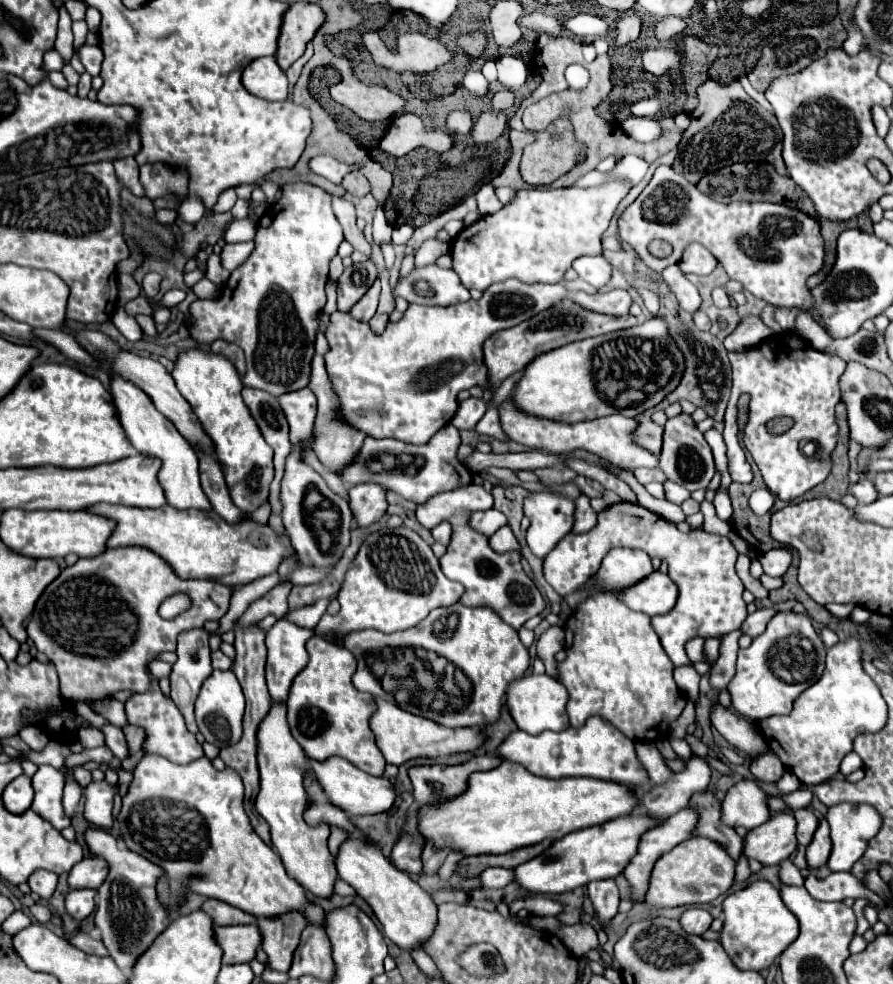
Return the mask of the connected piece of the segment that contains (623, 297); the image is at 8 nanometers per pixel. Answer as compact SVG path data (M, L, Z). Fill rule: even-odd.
M612 289L612 291L606 291L606 293L598 291L594 295L578 291L572 297L572 301L582 305L584 309L598 311L598 313L608 313L608 315L618 315L618 317L626 315L630 305L632 305L632 297L626 289Z

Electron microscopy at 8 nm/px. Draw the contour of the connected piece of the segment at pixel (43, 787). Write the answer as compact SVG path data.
M42 765L36 775L32 777L34 787L34 801L32 811L50 821L58 831L70 825L70 819L64 813L62 807L62 789L64 789L64 775L60 769L54 769L50 765Z

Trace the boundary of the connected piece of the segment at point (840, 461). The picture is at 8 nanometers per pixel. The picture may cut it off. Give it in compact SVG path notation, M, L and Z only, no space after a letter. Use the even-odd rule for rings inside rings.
M840 401L838 403L838 457L836 457L836 465L832 467L830 477L822 483L816 485L814 489L810 489L804 499L816 499L816 497L830 497L830 499L842 499L848 491L848 469L850 469L850 461L848 461L848 419L846 419L846 405Z

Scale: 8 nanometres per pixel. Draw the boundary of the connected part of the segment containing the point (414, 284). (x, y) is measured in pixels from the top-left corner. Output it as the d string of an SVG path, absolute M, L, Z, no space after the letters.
M438 265L414 267L404 279L398 281L394 295L404 297L408 303L444 307L470 299L470 293L462 285L460 277L454 275L452 269L442 269Z

